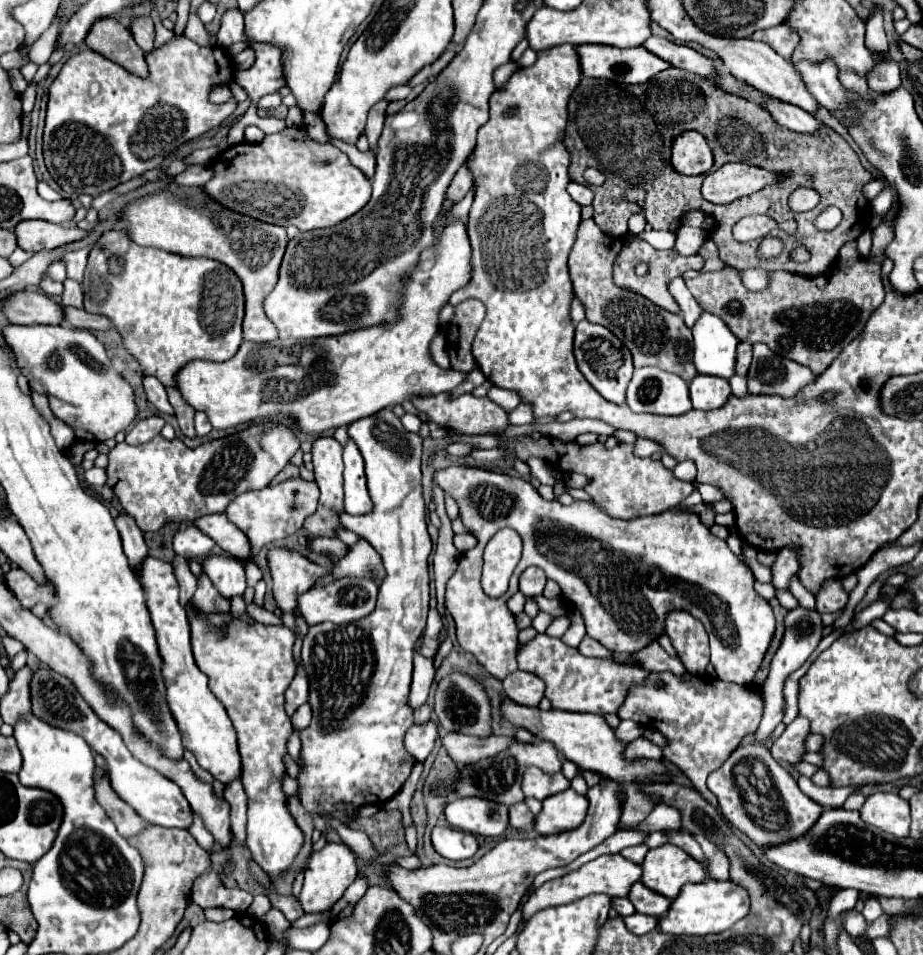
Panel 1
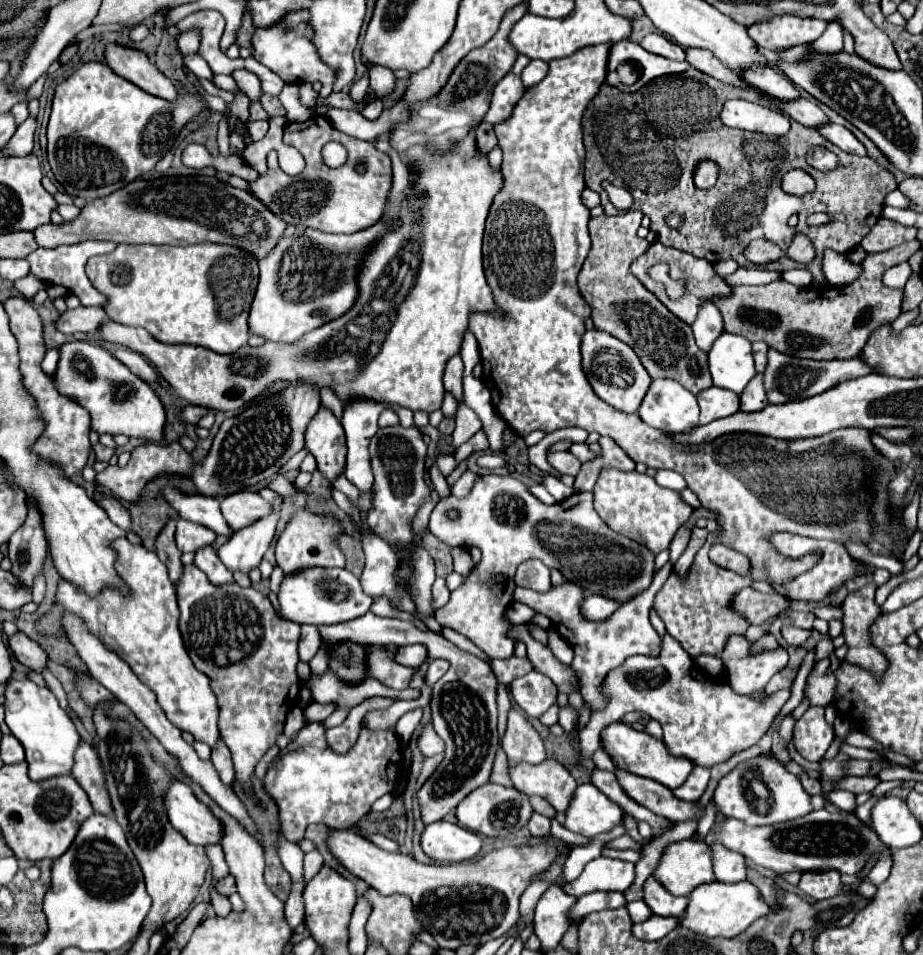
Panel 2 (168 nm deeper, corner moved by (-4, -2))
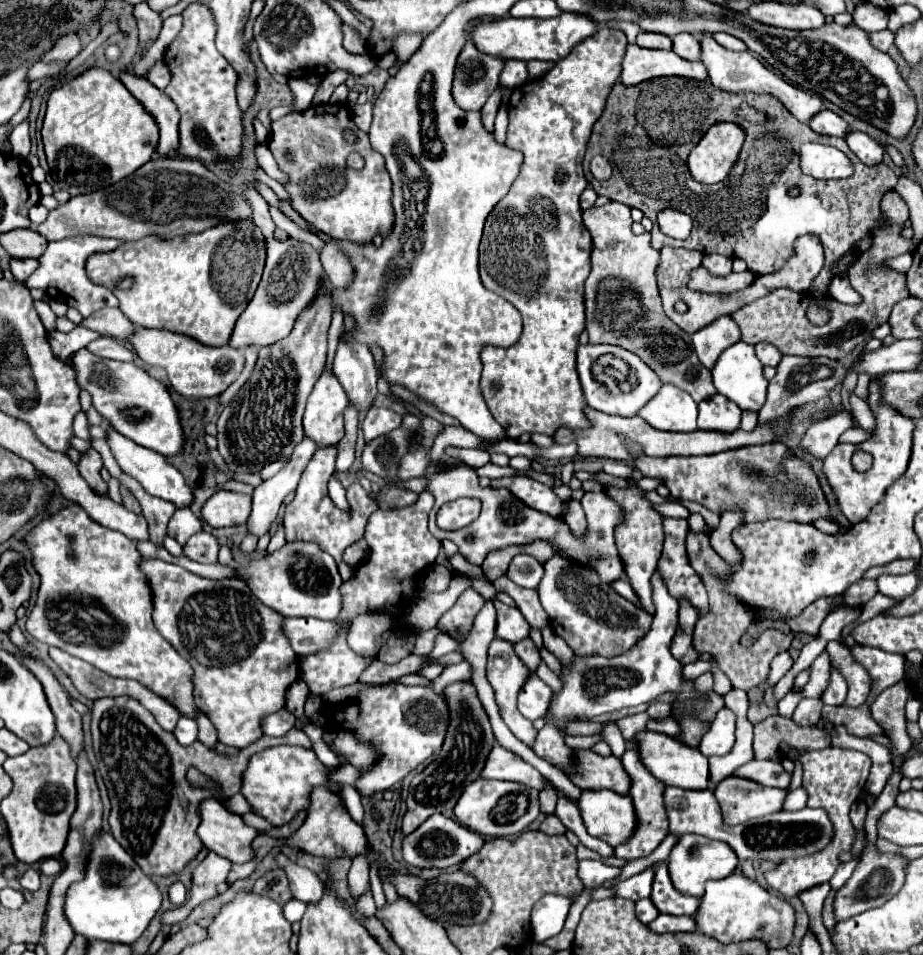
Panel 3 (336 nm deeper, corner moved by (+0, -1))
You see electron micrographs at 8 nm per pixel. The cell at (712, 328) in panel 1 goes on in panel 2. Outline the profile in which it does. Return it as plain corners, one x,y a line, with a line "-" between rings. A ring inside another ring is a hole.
720,335
708,353
708,361
714,385
730,389
736,395
740,395
748,381
756,375
752,343
742,335

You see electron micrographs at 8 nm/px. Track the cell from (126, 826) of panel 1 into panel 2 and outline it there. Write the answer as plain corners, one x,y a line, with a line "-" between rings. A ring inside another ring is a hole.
80,739
78,751
74,753
72,777
80,783
80,787
90,797
90,803
92,803
96,813
102,813
102,815
112,815
114,813
112,805
110,805
108,791
104,787
104,771
100,767
98,753
84,739

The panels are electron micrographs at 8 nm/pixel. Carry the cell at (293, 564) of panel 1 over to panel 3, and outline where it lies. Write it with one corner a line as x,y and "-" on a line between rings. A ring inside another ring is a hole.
336,446
316,450
314,458
310,460
310,466
306,468
306,474
302,474
302,482
296,488
294,500
286,504
284,532
286,532
286,542
314,542
324,552
328,552
336,562
342,562
344,550
350,544
362,540
368,516
374,510
378,510
378,504
366,494
366,490
360,484
352,484
346,492
352,514
346,514
340,508
336,508
326,490
326,484
334,474
334,460
336,460

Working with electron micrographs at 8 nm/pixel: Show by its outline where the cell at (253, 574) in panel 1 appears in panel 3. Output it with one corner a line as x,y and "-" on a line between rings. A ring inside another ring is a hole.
220,490
204,504
202,516
212,528
240,526
250,516
250,496

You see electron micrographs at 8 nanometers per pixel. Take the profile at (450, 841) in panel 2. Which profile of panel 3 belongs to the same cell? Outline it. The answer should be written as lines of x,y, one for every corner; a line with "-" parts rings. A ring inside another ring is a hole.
434,814
430,816
418,830
414,830
412,834
408,834
404,838
404,860
420,866
420,868
450,868
456,866
460,862
464,862
466,858
470,858
472,854
476,854
484,844
484,838
460,824
456,824
454,820
442,816
442,814

